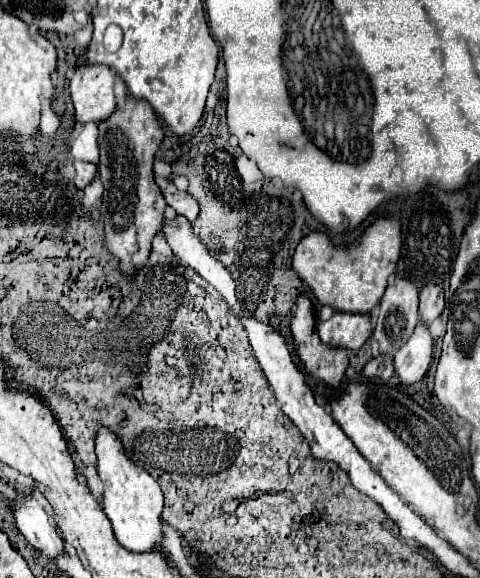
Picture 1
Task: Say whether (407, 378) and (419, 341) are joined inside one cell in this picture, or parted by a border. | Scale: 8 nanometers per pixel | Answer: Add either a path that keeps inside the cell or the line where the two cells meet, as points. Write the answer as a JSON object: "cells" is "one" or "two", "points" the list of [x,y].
{"cells":"one","points":[[409,374]]}

